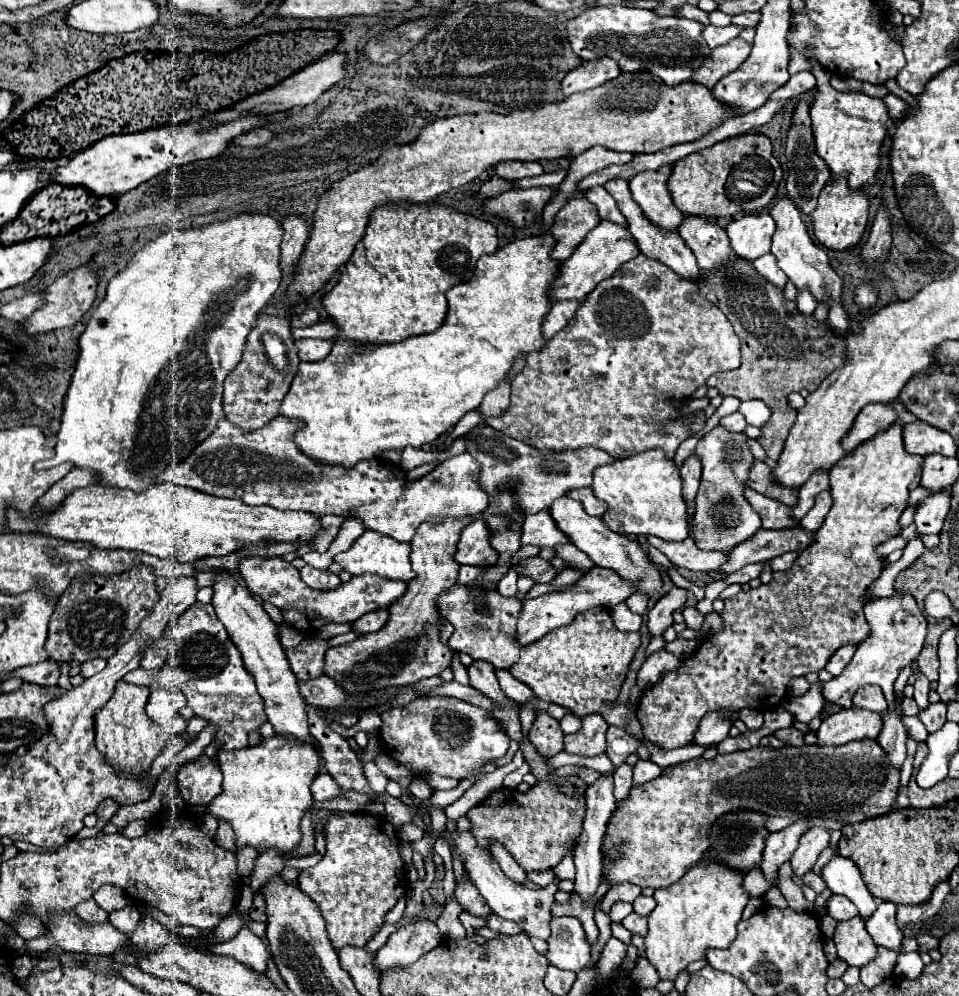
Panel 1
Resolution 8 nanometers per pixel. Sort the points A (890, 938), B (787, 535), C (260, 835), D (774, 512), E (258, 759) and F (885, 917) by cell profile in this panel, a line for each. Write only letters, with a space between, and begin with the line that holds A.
A F
B
C E
D

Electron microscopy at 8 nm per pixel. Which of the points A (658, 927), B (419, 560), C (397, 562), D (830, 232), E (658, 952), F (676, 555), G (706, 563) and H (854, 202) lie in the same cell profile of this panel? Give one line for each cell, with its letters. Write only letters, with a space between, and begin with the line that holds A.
A E
B
C
D H
F G

